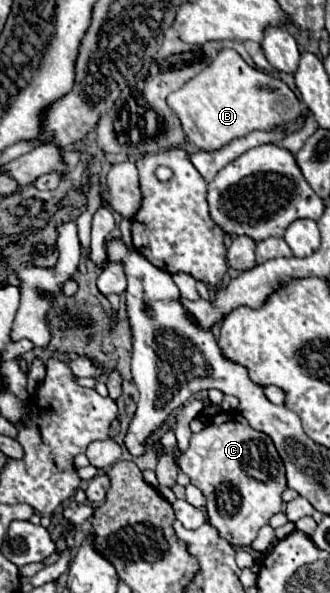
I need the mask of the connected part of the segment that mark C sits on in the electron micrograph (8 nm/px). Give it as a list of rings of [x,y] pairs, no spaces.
[[[222,411],[200,433],[192,435],[188,449],[178,459],[178,467],[204,493],[208,523],[232,547],[250,545],[258,529],[268,525],[274,513],[282,511],[282,491],[286,489],[284,463],[272,439],[252,429],[240,411]]]

